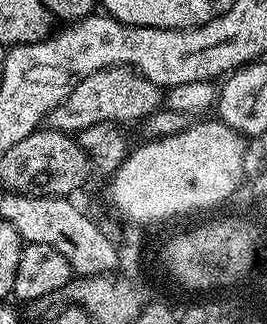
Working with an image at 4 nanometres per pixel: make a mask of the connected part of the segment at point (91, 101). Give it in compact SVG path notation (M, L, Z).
M115 65L94 75L86 75L72 88L70 95L58 107L48 112L46 125L49 129L58 129L62 133L78 135L86 127L103 121L134 121L140 123L162 105L161 86L150 83L134 69L126 65Z

